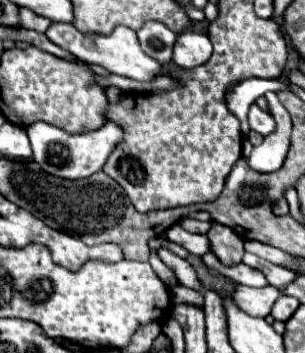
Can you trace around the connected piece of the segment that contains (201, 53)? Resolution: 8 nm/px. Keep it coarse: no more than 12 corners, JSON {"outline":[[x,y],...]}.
{"outline":[[184,32],[174,44],[172,62],[196,68],[208,62],[212,42],[206,34]]}

